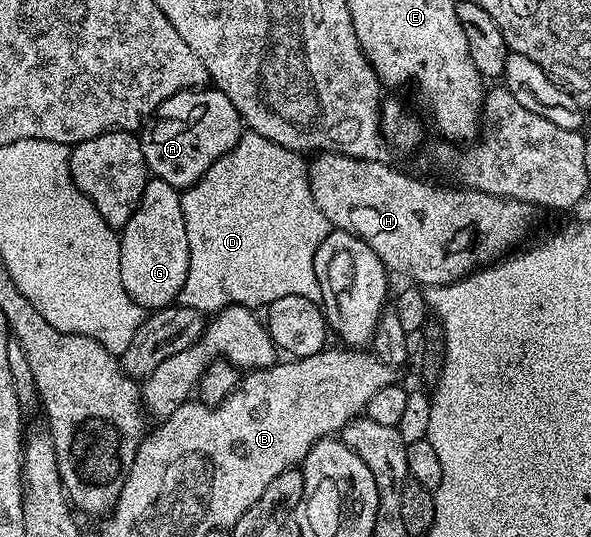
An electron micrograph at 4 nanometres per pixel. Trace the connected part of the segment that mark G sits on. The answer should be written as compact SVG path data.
M148 179L141 202L121 229L121 282L144 310L172 307L179 299L179 291L185 286L185 274L189 274L189 238L185 234L185 214L180 189L169 182Z

